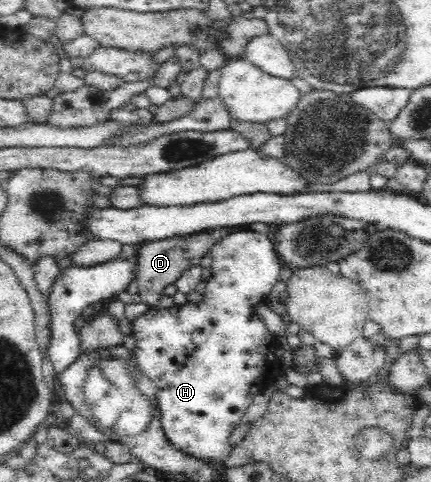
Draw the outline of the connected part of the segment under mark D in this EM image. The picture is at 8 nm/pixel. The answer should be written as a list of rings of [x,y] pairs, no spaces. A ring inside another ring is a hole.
[[[221,228],[205,230],[201,233],[185,237],[172,237],[171,239],[146,242],[137,251],[138,266],[135,283],[137,283],[142,302],[150,308],[157,308],[161,301],[162,291],[179,279],[183,270],[200,264],[201,258],[207,254],[213,241],[217,241],[221,235],[233,231],[233,228]]]

